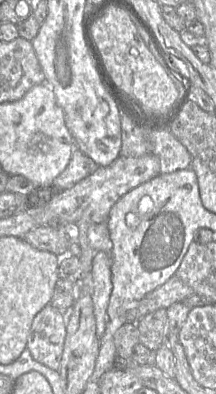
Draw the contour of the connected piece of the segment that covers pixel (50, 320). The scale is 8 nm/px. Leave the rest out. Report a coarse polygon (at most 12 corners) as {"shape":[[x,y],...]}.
{"shape":[[47,304],[34,317],[26,348],[59,371],[66,316]]}

